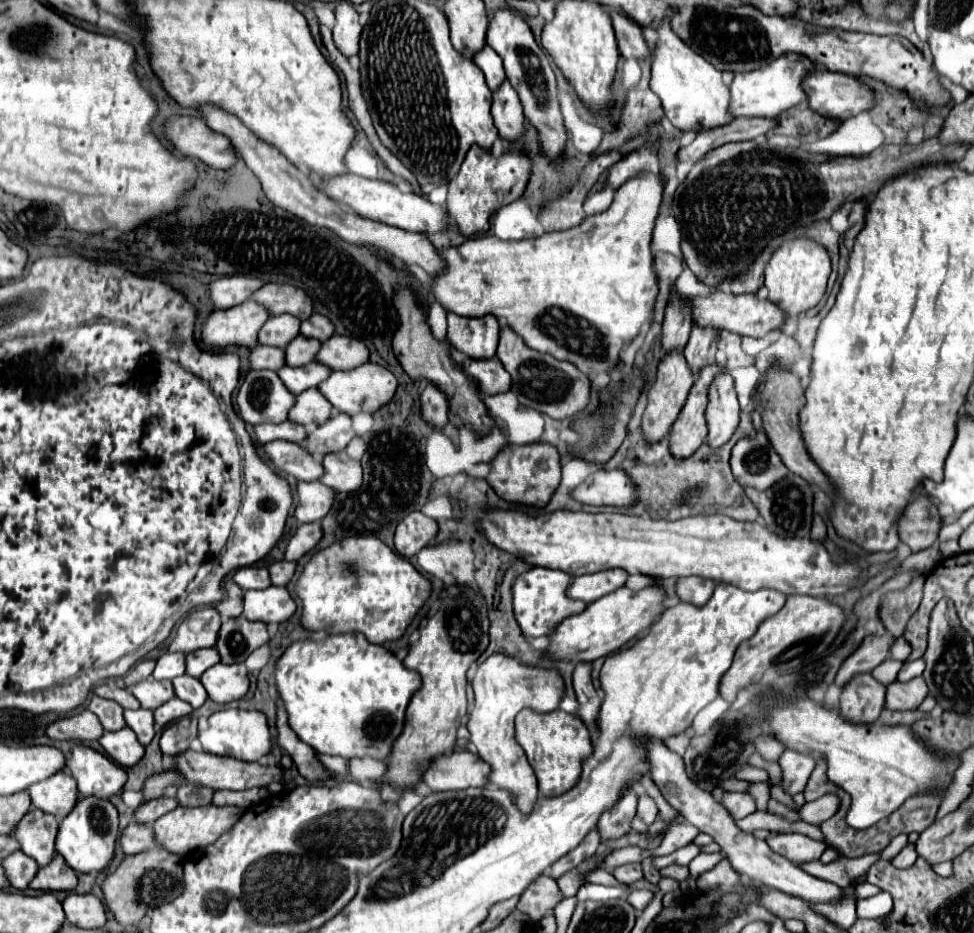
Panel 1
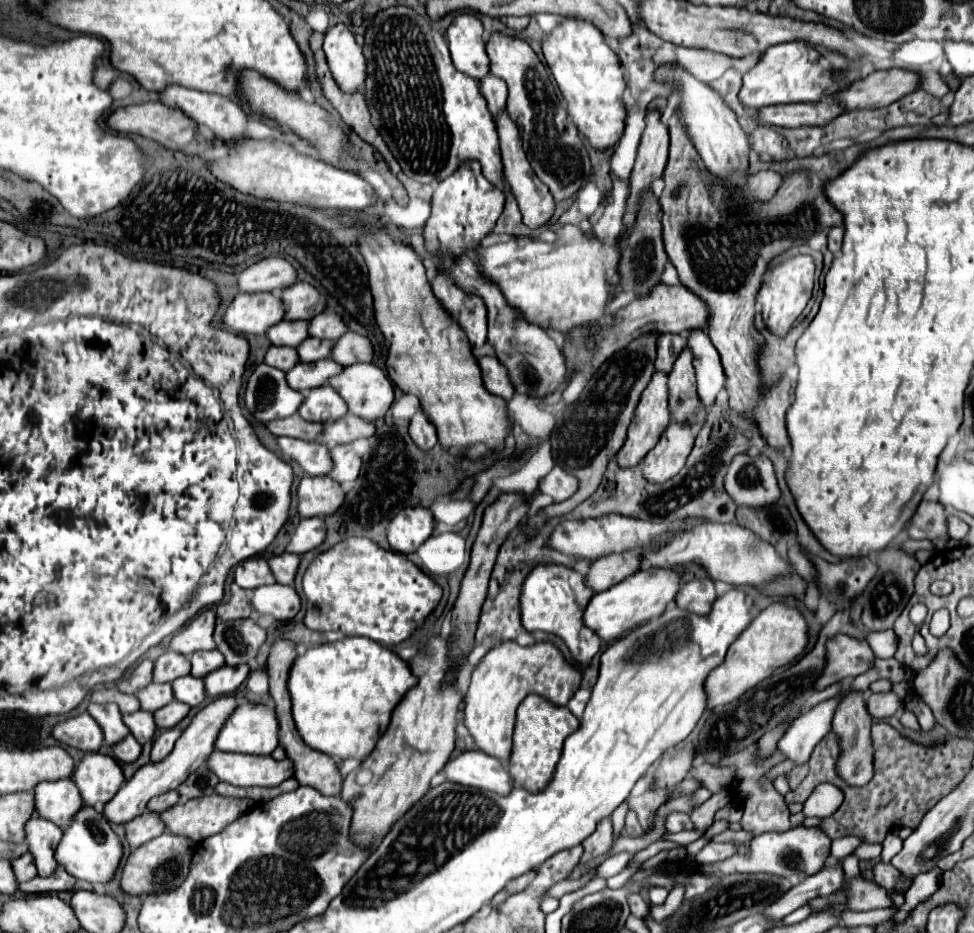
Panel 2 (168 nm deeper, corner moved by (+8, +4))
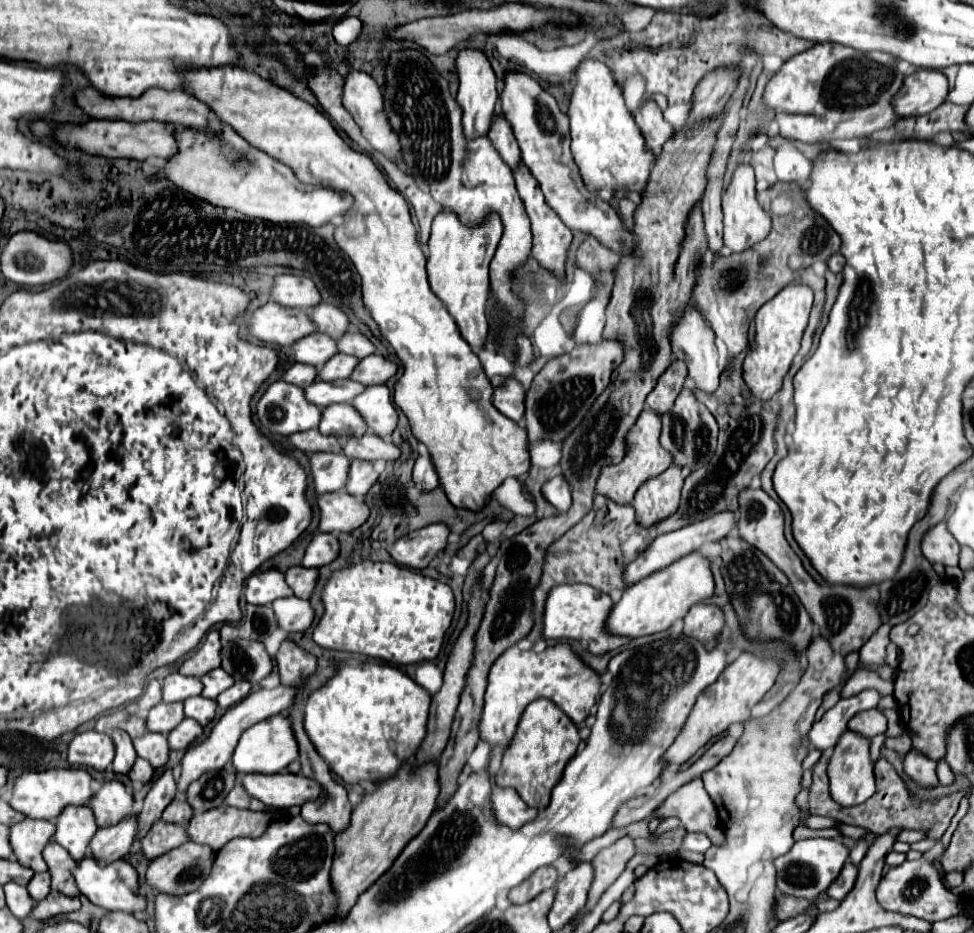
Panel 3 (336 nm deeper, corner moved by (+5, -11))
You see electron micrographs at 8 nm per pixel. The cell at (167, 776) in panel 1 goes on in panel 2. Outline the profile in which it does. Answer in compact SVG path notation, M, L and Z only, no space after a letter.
M224 696L214 700L212 704L204 706L190 722L190 726L182 732L182 736L176 740L174 750L160 762L148 762L146 766L138 768L134 772L134 776L118 790L118 794L106 804L104 808L104 816L110 822L116 824L126 824L130 822L134 816L140 816L146 810L146 804L150 798L160 796L164 792L176 790L194 770L198 770L204 760L208 758L208 754L214 750L214 740L216 740L216 732L220 730L220 724L224 724L226 716L232 714L232 710L236 708L236 698L234 696Z

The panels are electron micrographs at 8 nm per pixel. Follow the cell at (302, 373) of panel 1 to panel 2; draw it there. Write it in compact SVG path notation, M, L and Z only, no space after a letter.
M322 358L308 364L296 364L286 372L286 382L298 392L308 392L308 388L326 384L328 376L334 376L336 372L340 372L340 368L342 366L330 358Z

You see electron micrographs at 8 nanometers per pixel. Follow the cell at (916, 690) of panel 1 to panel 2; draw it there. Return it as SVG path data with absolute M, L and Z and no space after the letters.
M892 690L868 696L868 712L874 718L888 718L896 714L900 708L902 708L902 700Z

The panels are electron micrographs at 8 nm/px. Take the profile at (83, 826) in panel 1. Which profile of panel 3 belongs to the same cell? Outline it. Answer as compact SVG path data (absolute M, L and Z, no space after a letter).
M85 857L77 863L77 869L73 871L75 881L79 885L79 891L95 905L107 909L107 911L125 911L125 913L143 913L147 909L147 897L139 891L139 877L133 865L119 859L107 867L99 867L95 859Z

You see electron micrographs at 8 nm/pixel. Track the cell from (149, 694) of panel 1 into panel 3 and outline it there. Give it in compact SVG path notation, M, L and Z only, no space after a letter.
M159 703L147 715L147 729L167 735L183 721L183 717L183 703Z

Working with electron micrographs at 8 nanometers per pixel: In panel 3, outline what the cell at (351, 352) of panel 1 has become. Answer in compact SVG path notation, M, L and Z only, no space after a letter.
M369 355L361 359L359 367L353 371L351 379L363 383L363 385L381 385L387 383L397 373L397 363L381 357L381 355Z

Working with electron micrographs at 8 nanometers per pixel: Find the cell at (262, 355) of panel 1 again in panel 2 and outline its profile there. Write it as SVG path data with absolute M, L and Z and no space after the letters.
M272 344L264 354L264 364L274 366L274 368L284 370L284 372L288 368L292 368L296 362L298 362L296 360L296 350L290 348L290 346L274 346Z

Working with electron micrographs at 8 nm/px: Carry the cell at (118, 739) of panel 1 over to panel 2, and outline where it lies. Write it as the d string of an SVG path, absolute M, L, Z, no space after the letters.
M128 734L122 742L118 742L118 744L112 746L112 752L114 752L116 760L120 760L120 762L134 762L140 756L142 746L136 742L136 738L132 738Z

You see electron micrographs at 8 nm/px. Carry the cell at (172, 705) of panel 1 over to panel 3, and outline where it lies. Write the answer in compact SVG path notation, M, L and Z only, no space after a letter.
M183 719L171 733L169 733L169 747L171 749L187 749L203 735L203 727L195 723L195 719Z

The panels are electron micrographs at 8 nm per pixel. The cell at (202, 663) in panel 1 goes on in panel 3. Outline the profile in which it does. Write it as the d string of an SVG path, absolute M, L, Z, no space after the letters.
M219 667L219 669L213 669L211 673L203 675L203 677L201 677L201 683L205 685L201 695L207 697L207 699L215 699L221 691L225 691L225 689L229 689L229 687L233 685L233 679L231 679L231 675L227 675L227 673Z

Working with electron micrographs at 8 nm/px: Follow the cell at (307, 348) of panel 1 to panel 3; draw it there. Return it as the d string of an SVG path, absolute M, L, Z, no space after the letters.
M335 355L327 365L319 369L319 379L321 381L335 381L335 379L349 379L353 369L357 367L359 359L353 355Z

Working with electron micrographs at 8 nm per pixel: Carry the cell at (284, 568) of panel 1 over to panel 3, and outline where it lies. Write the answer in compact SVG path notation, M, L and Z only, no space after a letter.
M291 567L285 573L287 585L293 589L293 593L299 599L309 599L313 595L317 577L319 577L319 569L307 569L307 567Z

